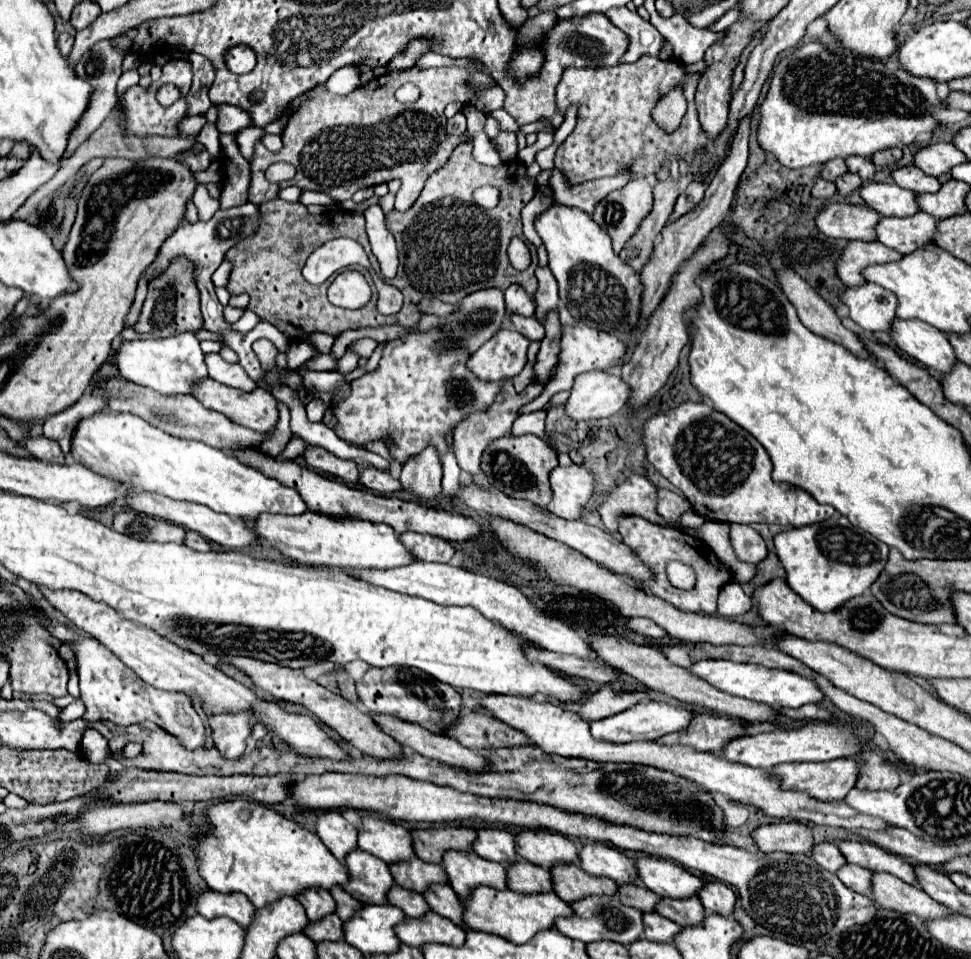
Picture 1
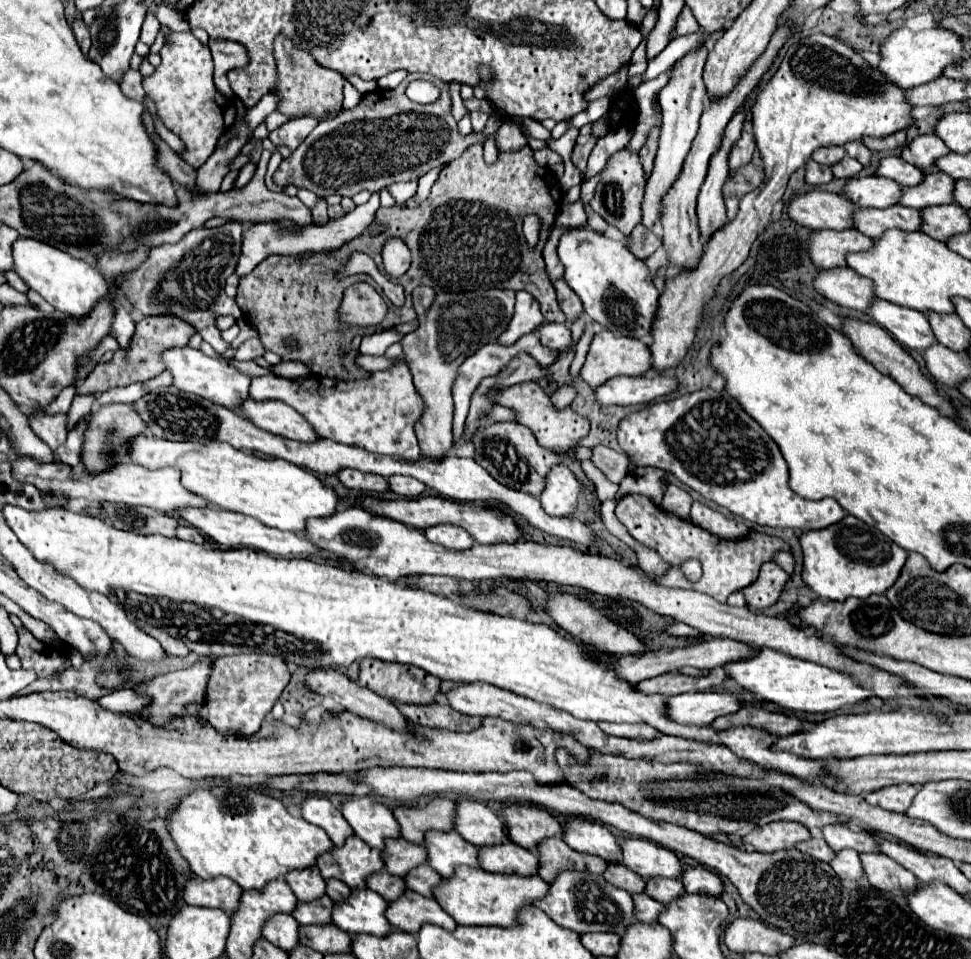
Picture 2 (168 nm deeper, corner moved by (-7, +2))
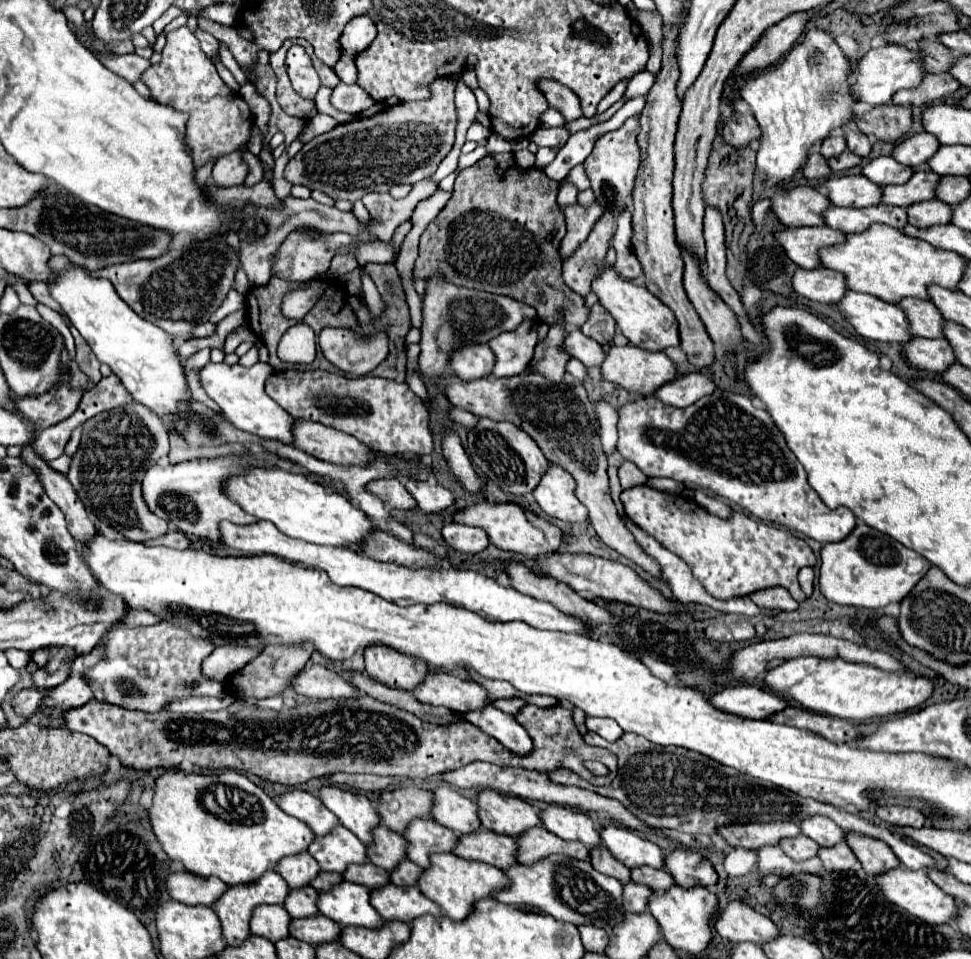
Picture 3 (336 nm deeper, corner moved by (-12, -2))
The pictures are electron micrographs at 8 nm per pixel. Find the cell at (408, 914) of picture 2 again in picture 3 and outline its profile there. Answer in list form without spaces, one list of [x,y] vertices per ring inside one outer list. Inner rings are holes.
[[[382,886],[382,890],[370,890],[370,904],[382,916],[382,920],[400,920],[410,924],[422,914],[440,916],[440,908],[426,898],[416,886]]]

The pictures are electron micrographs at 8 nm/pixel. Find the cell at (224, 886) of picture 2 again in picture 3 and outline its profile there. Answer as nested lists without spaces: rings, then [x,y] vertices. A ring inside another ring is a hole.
[[[172,872],[166,878],[166,890],[170,894],[172,900],[180,900],[182,904],[204,904],[204,906],[212,906],[216,902],[216,898],[220,898],[220,894],[228,888],[228,884],[220,882],[220,878],[202,878],[196,876],[192,872]]]

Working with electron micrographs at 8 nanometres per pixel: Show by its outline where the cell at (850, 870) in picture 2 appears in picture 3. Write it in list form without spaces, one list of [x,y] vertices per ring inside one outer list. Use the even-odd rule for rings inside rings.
[[[838,842],[836,846],[832,848],[820,848],[818,850],[818,858],[822,860],[824,868],[828,870],[836,870],[836,872],[842,872],[842,870],[850,870],[854,864],[856,864],[856,856],[852,854],[852,850],[846,846],[846,842]]]

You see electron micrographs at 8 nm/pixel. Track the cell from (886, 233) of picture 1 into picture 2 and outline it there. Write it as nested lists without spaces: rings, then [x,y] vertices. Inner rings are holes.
[[[891,206],[885,210],[857,210],[855,228],[863,234],[879,240],[887,230],[899,228],[903,232],[917,232],[923,224],[921,210],[907,206]]]

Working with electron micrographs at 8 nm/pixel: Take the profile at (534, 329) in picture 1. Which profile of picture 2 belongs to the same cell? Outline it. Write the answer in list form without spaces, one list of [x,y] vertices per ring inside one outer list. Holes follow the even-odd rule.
[[[543,322],[535,332],[539,334],[541,344],[551,350],[567,350],[571,346],[571,330],[565,324]]]

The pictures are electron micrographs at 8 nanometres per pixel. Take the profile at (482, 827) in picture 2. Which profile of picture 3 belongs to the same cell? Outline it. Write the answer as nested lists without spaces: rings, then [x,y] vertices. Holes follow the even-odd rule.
[[[442,784],[434,790],[430,816],[434,822],[450,828],[456,834],[468,834],[482,828],[476,814],[476,804],[452,790],[448,784]]]

